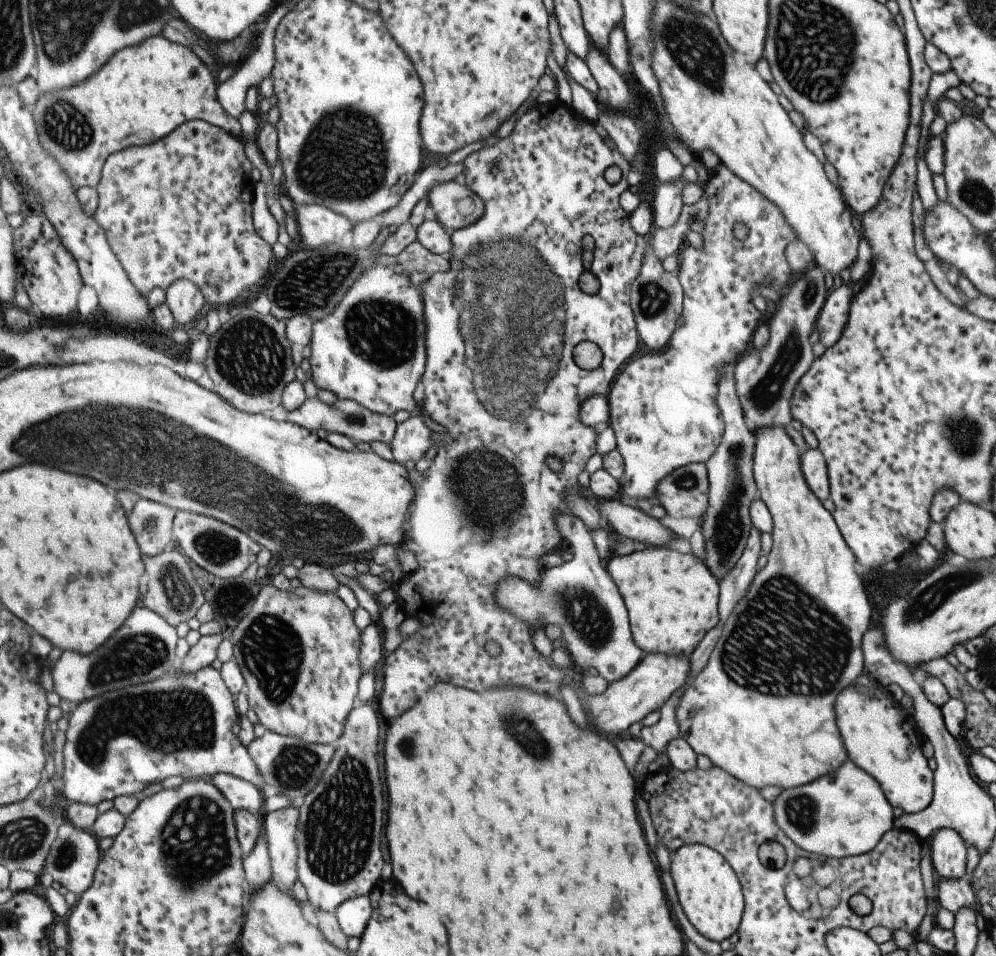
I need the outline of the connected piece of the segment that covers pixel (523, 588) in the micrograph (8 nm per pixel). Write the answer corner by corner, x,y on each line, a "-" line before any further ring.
555,512
555,526
562,537
563,544
573,554
569,562
563,562
561,566
541,570
539,584
529,584
527,580
519,580
517,576
499,580
493,592
493,600
501,610
507,610
511,616
521,620
527,628
531,628
531,634
543,636
543,628
547,624
560,626
560,640
565,644
564,649
570,655
574,671
592,671
599,674
607,683
624,678
641,661
641,650
633,643
628,624
628,616
621,600
621,596
611,580
607,570
603,568
599,560
591,536
583,522
569,512

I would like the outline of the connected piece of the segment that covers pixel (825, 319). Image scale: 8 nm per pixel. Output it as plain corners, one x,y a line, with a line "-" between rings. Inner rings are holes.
843,284
827,293
826,300
814,325
814,330
817,330
817,334
819,334
818,341
825,348
831,348
845,329
852,296
851,289

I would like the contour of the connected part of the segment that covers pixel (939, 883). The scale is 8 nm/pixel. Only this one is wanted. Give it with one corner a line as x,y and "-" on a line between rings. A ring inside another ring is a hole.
935,878
935,890
941,908
945,908
947,912
955,914
959,908
971,908
973,912
975,909
975,896
969,883
965,878
957,878
957,880
949,880
949,878

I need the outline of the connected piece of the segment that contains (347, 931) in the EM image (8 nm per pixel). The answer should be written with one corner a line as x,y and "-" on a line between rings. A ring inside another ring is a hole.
368,895
354,896
345,900
334,911
339,923
339,929
345,937
360,938
366,923
369,921
372,909

